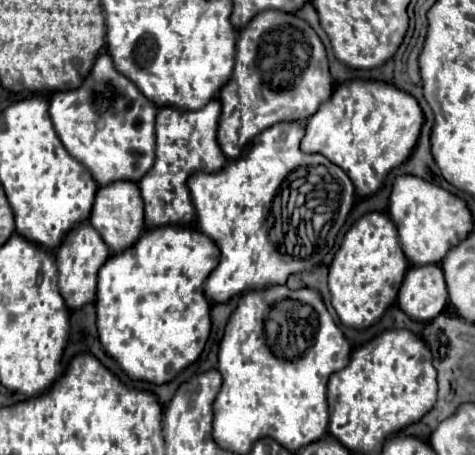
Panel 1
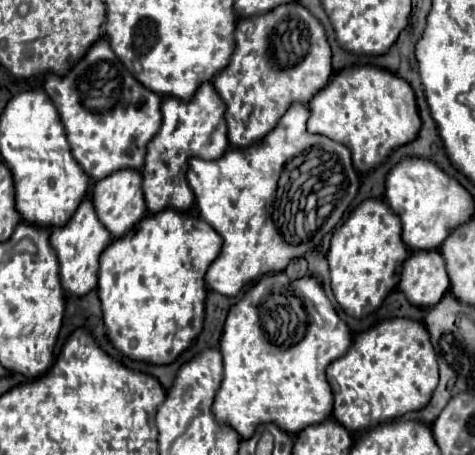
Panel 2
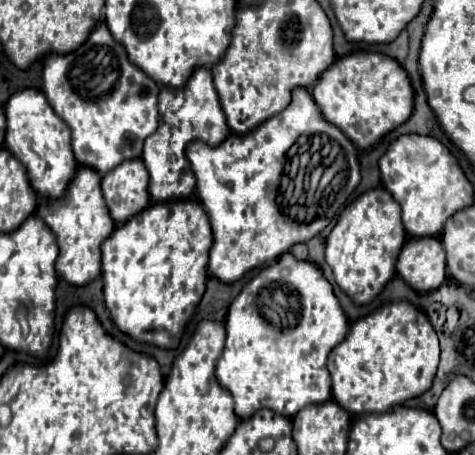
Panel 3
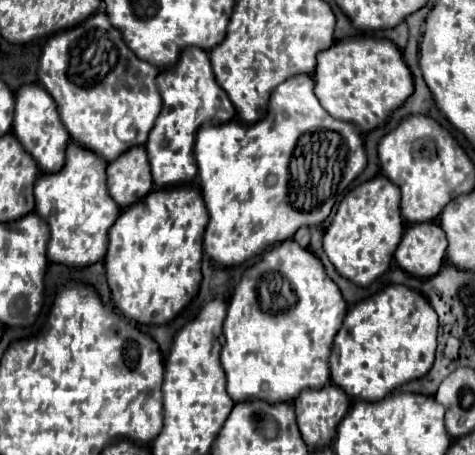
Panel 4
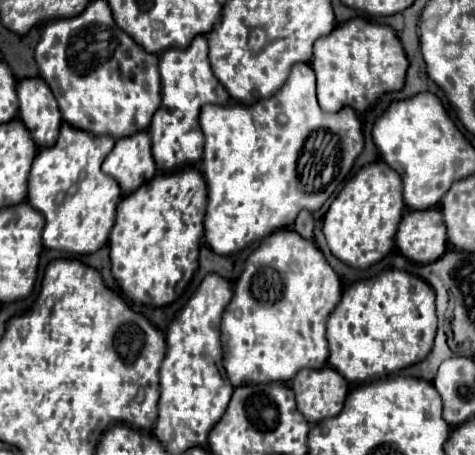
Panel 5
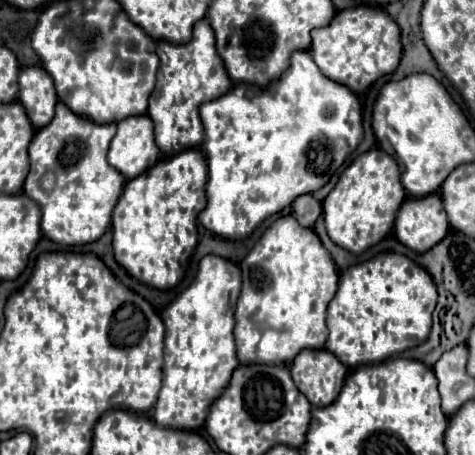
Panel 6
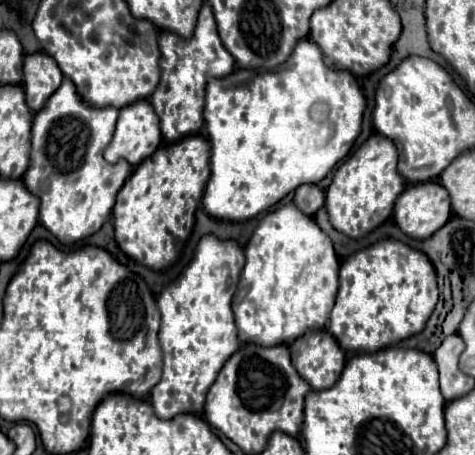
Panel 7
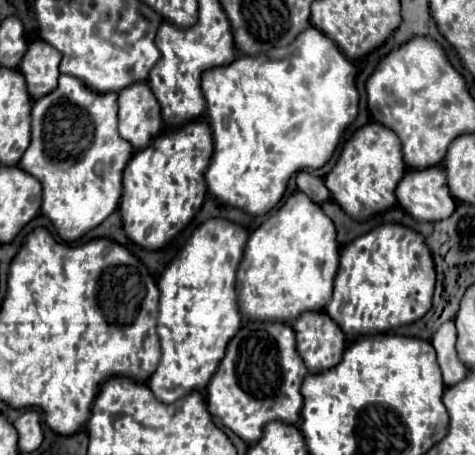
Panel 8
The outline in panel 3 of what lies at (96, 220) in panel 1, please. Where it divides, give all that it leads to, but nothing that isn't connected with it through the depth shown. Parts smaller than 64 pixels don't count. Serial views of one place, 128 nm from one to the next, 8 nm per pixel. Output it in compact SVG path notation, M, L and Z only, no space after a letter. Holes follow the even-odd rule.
M140 158L124 160L108 176L102 176L102 192L116 224L126 222L150 204L148 170Z

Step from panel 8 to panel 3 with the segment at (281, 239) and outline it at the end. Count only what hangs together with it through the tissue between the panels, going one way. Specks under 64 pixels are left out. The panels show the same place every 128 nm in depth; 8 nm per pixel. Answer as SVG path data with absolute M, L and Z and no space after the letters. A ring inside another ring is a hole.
M286 252L270 266L262 268L242 292L232 300L226 314L226 346L216 366L218 382L230 390L234 398L234 412L238 418L248 418L260 408L270 408L276 414L292 418L308 404L320 404L332 398L330 374L326 358L330 350L344 340L348 332L348 318L334 296L332 284L324 278L322 270L308 262L298 260Z

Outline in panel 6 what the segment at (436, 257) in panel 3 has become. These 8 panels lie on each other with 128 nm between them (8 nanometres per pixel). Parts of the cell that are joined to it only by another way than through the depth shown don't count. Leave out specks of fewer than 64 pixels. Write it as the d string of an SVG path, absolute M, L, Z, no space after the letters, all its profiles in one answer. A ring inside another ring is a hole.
M438 194L422 196L420 200L406 198L394 222L396 238L416 252L426 252L438 244L448 230L450 224Z

